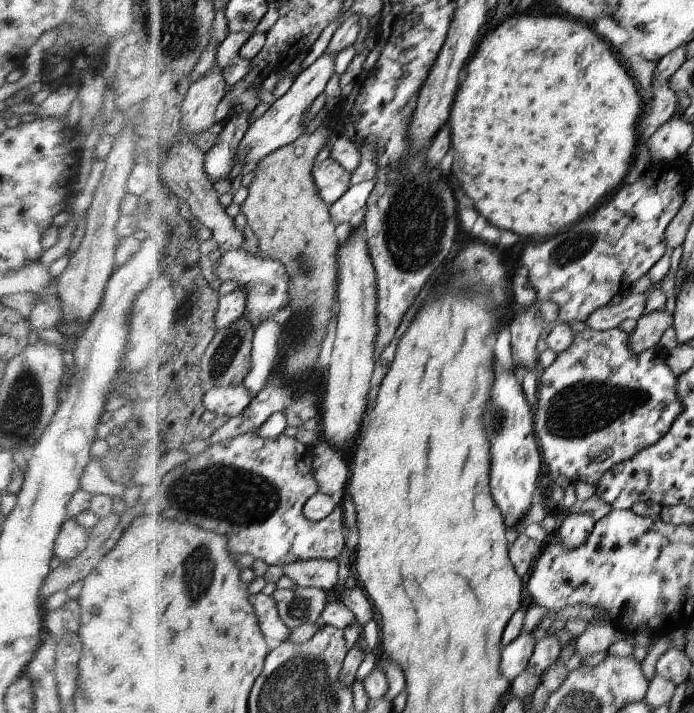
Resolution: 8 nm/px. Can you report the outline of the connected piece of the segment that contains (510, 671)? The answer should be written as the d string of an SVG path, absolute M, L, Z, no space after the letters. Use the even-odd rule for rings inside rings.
M523 631L510 645L506 646L506 658L502 658L502 670L507 676L515 678L529 666L537 641L533 634Z

